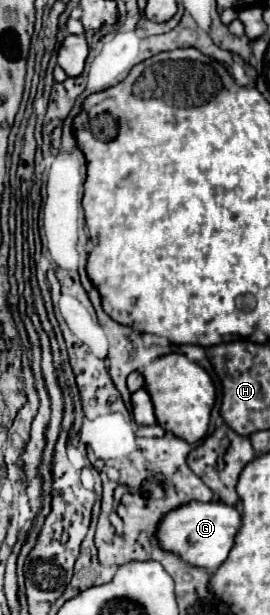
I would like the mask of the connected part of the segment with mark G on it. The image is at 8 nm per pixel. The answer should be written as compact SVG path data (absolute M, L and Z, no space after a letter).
M190 502L160 522L160 542L164 542L164 550L176 550L192 566L204 566L208 572L216 572L228 558L240 526L242 514L234 506L222 502Z

